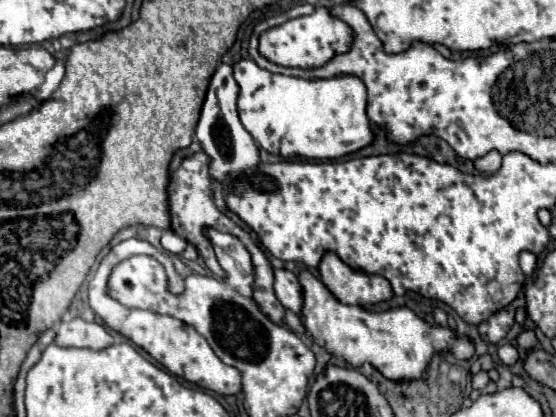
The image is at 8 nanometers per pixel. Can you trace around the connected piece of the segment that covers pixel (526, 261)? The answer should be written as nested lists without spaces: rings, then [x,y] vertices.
[[[522,252],[520,254],[520,268],[522,268],[524,276],[526,276],[526,284],[530,284],[532,282],[532,274],[536,270],[536,256],[532,252]]]

